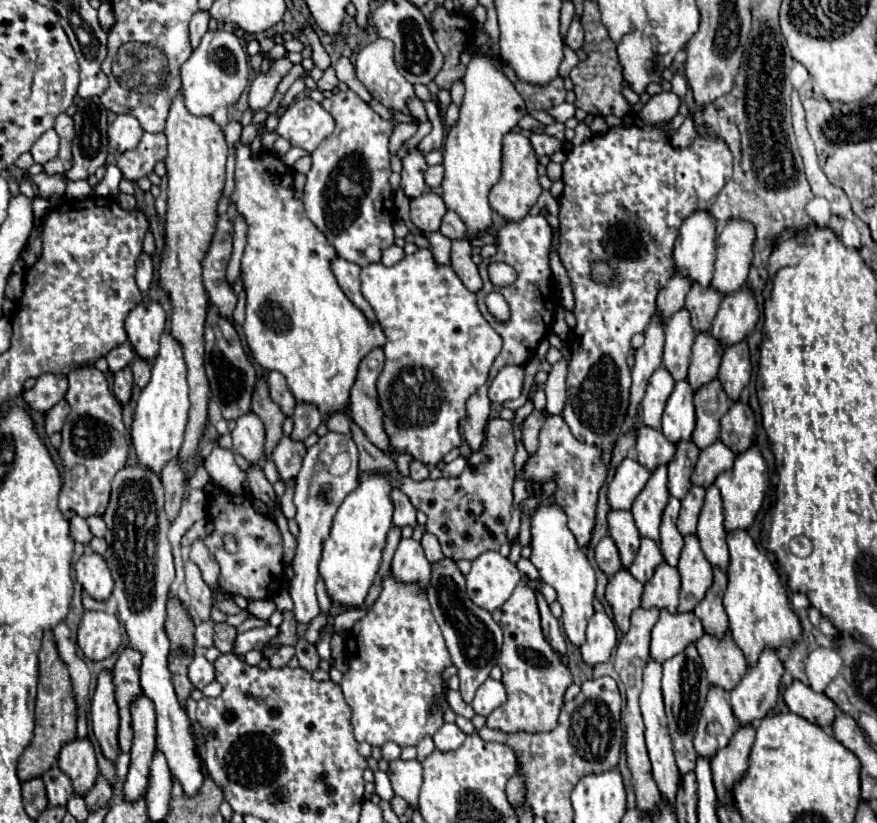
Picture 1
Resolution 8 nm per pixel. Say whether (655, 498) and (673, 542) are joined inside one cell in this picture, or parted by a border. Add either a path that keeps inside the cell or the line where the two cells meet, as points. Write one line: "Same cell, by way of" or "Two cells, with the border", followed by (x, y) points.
Two cells, with the border (659, 544), (659, 529), (662, 521), (662, 516), (671, 497)

